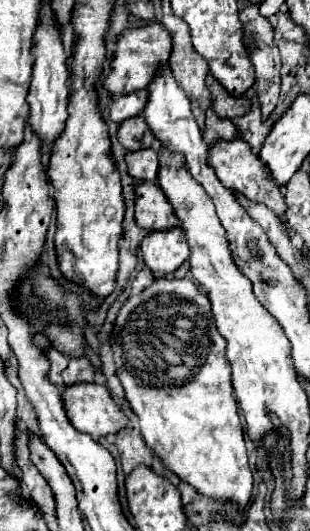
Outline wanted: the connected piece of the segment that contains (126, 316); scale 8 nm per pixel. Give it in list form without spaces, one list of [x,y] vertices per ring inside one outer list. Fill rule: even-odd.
[[[155,279],[141,296],[131,296],[119,310],[113,326],[111,348],[117,376],[125,388],[125,400],[139,416],[143,440],[159,456],[161,464],[183,482],[191,484],[197,492],[219,500],[233,500],[237,508],[243,510],[253,492],[253,474],[247,464],[243,428],[237,402],[233,398],[225,340],[215,328],[209,298],[203,296],[191,280]],[[183,302],[193,304],[193,316],[183,316]]]

